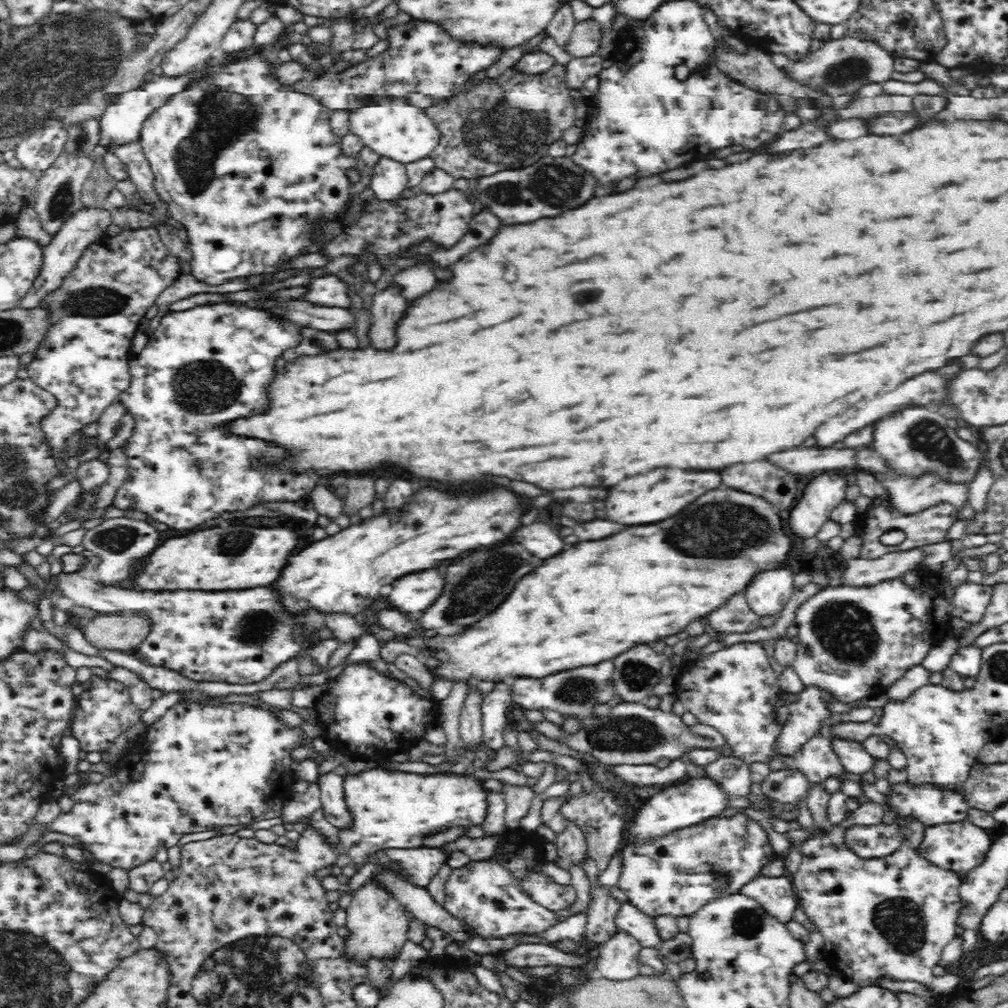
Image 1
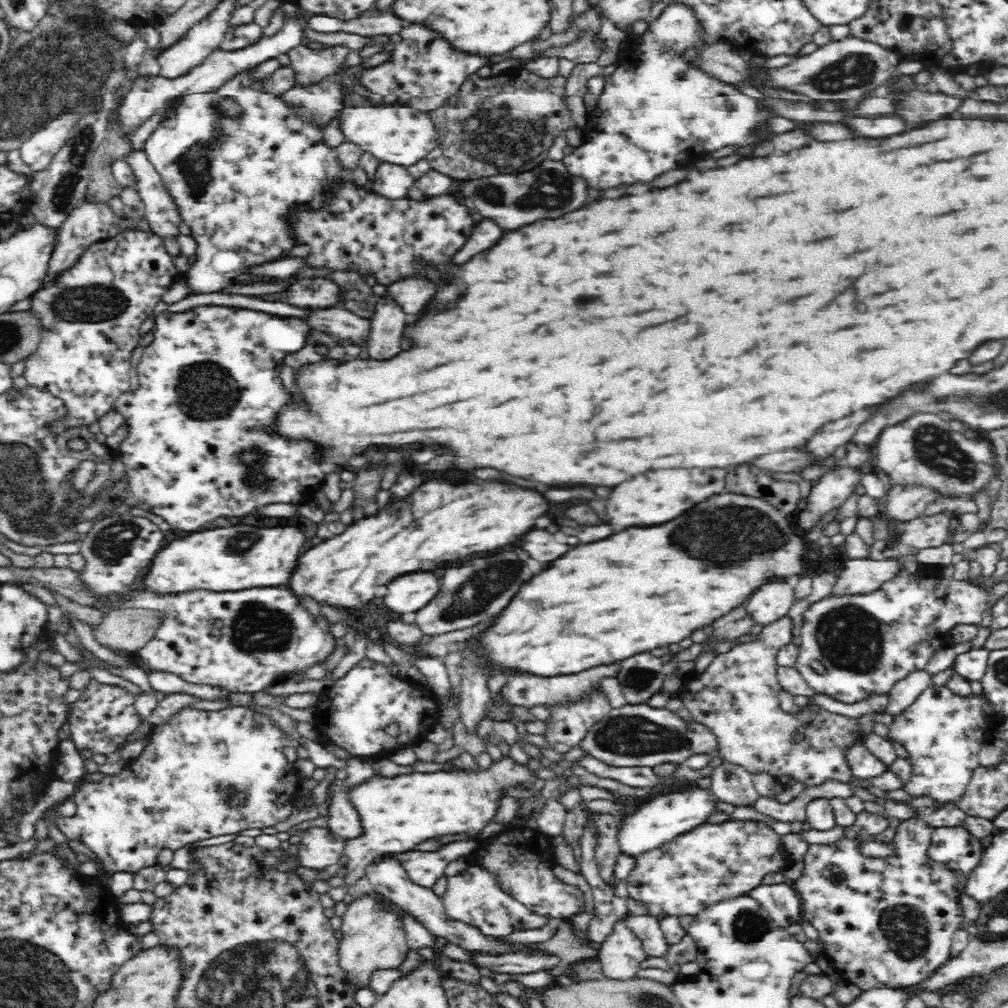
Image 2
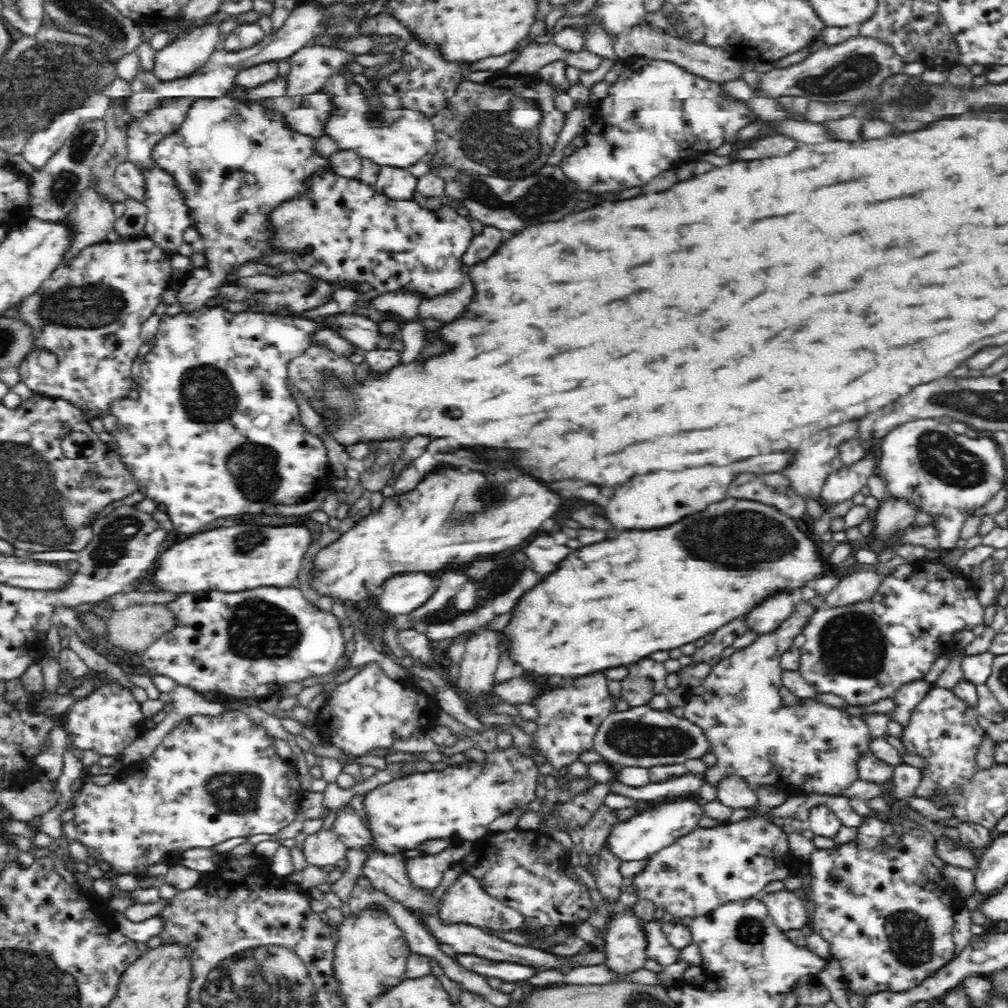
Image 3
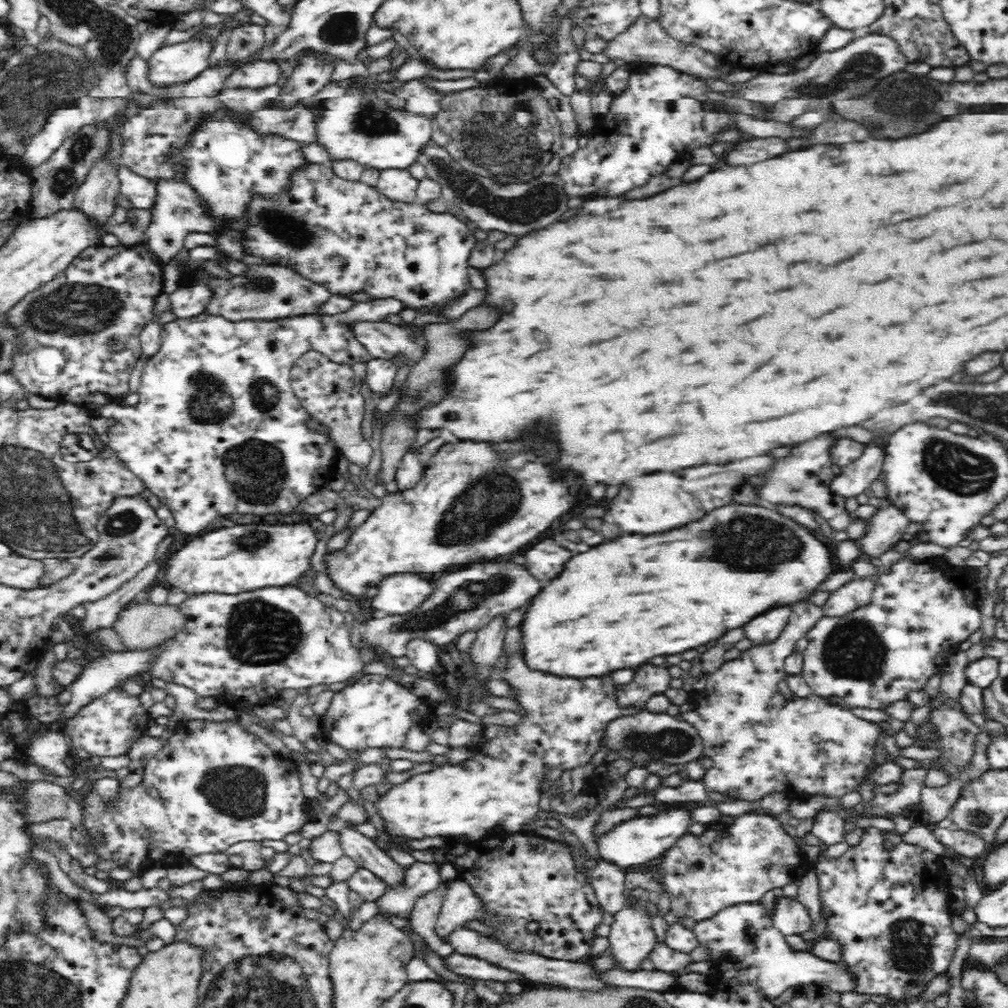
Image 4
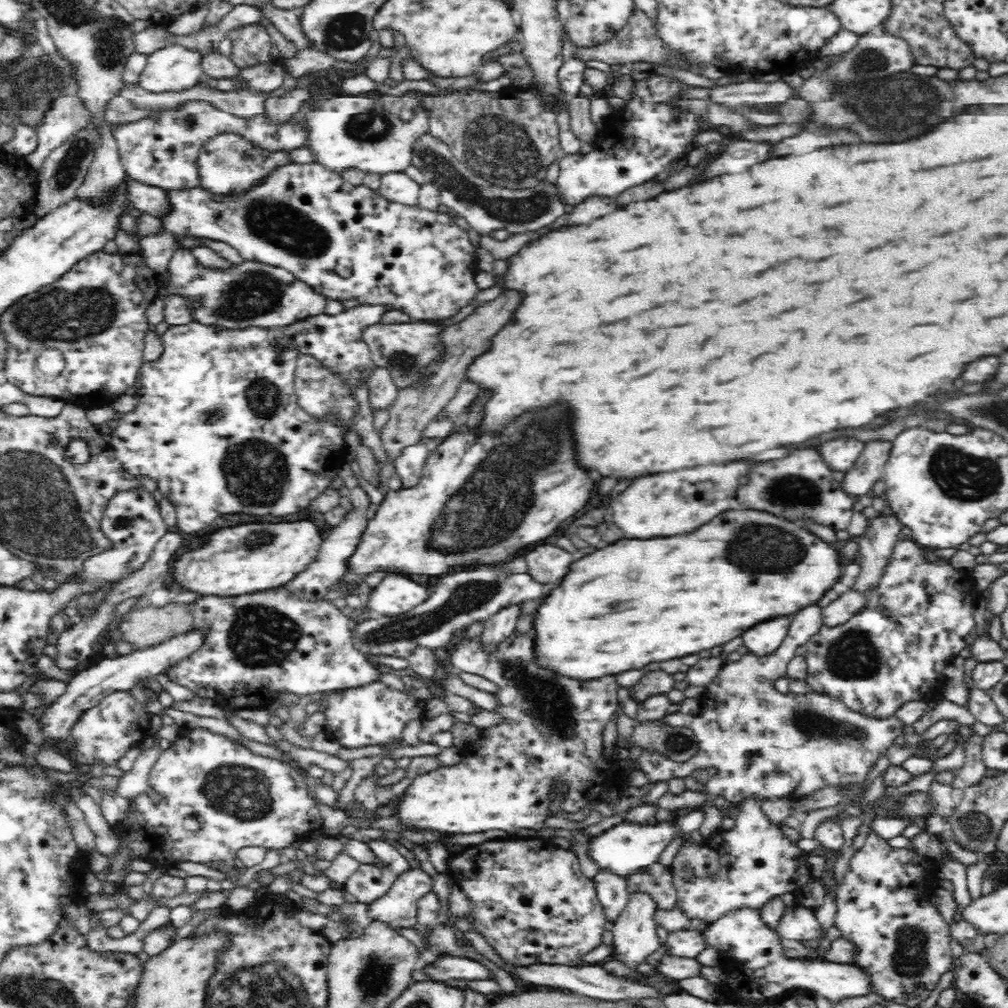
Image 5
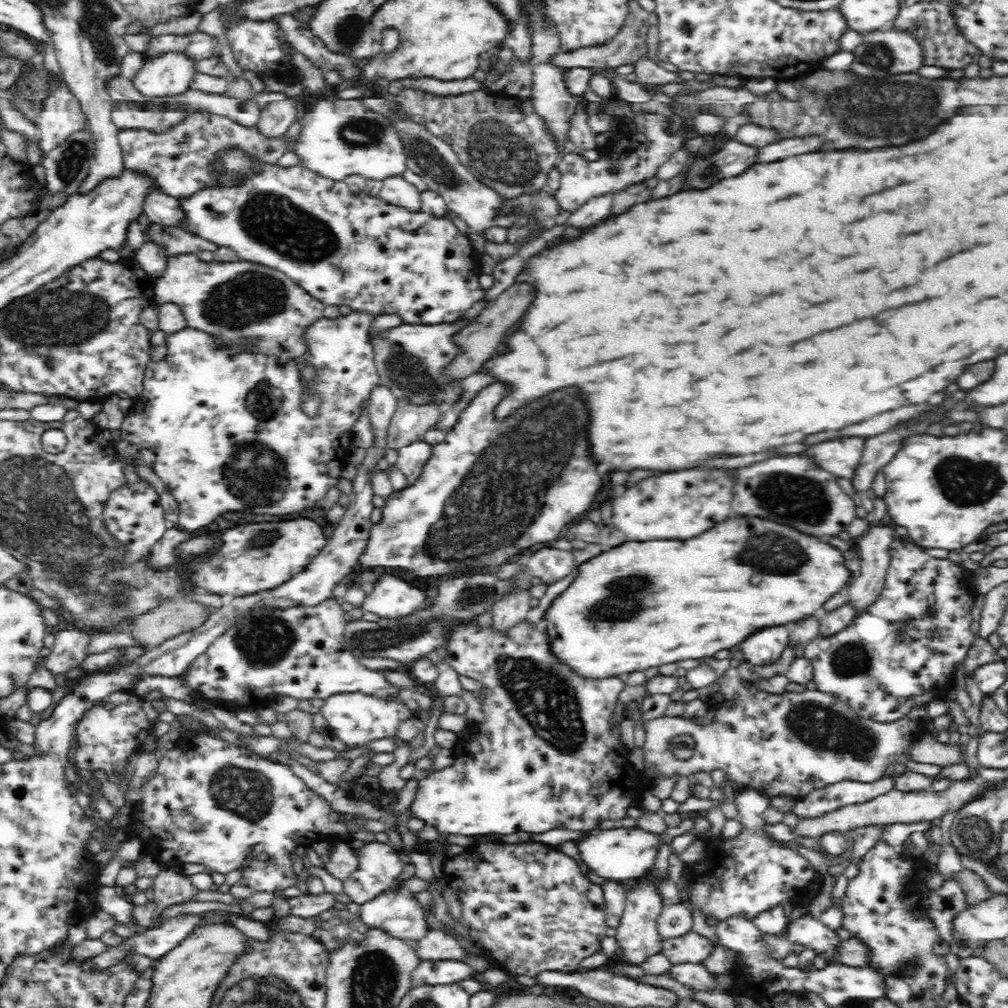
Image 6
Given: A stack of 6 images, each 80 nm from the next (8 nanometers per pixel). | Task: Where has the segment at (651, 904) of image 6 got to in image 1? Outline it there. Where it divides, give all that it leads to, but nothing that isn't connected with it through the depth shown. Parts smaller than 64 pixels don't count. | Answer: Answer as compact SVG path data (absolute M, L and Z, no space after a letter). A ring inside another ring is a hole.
M623 930L596 950L596 976L610 981L628 981L640 972L641 944Z

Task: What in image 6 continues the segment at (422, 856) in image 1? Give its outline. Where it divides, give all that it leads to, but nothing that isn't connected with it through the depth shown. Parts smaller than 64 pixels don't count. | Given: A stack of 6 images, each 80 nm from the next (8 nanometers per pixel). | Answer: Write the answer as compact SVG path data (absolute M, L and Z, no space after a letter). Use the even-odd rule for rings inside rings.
M414 875L408 880L402 880L396 890L381 894L378 898L361 905L358 918L368 927L381 927L394 937L406 939L410 945L420 940L429 928L425 921L420 903L416 900L416 894L430 890L430 881L423 880Z

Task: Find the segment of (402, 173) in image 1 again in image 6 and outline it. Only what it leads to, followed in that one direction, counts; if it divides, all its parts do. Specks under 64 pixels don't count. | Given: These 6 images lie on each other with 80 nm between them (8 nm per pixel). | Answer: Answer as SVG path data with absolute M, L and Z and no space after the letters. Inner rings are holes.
M403 175L383 178L378 196L388 204L402 206L412 212L421 210L420 189L406 181Z

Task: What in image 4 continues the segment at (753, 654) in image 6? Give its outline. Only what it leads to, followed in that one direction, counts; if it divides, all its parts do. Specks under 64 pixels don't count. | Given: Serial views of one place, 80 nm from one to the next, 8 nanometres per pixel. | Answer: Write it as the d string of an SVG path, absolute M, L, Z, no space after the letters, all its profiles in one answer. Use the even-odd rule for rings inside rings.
M788 604L772 606L766 612L748 620L744 624L744 628L746 628L746 636L750 638L752 646L768 644L768 642L776 640L780 636L780 632L783 632L782 628L788 622L790 612L792 612L792 606L788 606Z

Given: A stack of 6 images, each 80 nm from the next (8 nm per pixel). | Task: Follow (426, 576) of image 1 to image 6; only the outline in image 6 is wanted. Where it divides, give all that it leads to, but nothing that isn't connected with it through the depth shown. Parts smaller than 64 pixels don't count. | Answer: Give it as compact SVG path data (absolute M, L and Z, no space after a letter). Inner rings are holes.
M384 576L374 584L372 592L367 594L360 607L380 618L397 619L421 608L424 600L426 593L420 587L396 576Z

